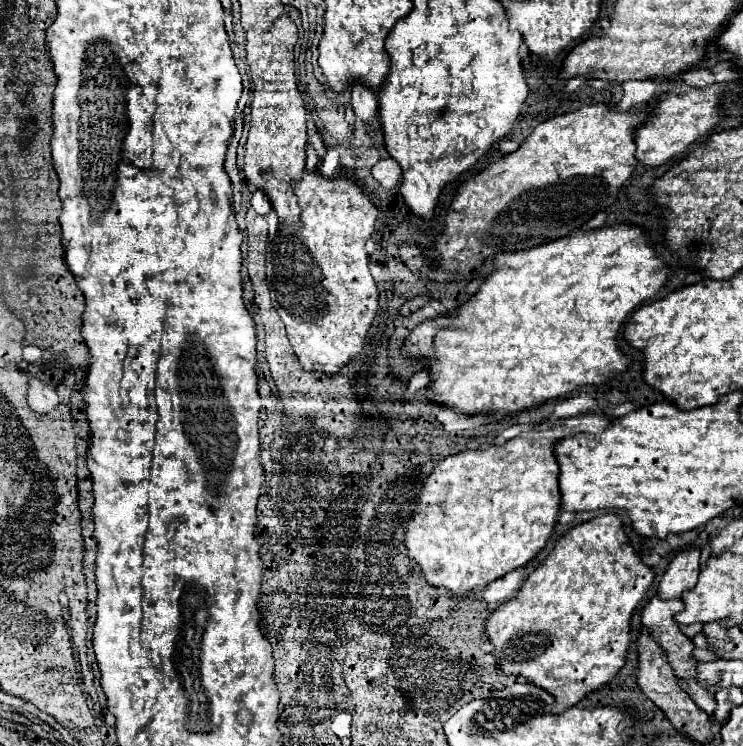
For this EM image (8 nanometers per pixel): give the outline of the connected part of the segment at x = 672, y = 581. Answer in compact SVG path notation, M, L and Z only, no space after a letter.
M687 548L673 558L665 576L661 578L657 596L661 598L681 598L685 590L695 588L699 576L699 548Z

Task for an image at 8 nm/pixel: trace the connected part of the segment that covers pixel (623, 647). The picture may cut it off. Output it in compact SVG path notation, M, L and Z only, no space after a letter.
M601 514L571 528L547 556L547 560L527 576L515 598L503 602L485 624L485 632L495 646L493 654L503 674L525 676L527 682L551 692L557 700L553 712L561 714L575 706L585 694L605 686L627 660L631 646L631 618L639 602L653 586L655 572L641 560L623 530L617 514Z

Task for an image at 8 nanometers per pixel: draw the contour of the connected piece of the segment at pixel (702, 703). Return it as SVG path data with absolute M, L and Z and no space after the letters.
M679 680L679 684L681 684L681 688L685 690L689 696L691 696L692 700L699 706L699 708L705 708L707 710L707 714L712 716L716 707L715 700L713 698L709 698L709 694L703 686L699 686L699 684L695 684L695 682L689 682L685 680Z

